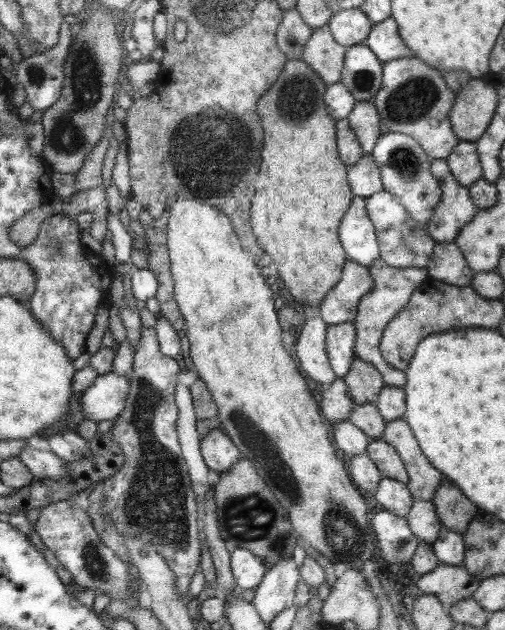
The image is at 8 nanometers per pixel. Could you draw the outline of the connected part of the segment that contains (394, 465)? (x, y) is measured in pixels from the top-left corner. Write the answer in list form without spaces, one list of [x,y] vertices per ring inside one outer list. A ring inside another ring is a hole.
[[[384,438],[373,439],[369,443],[366,454],[377,464],[384,477],[398,480],[407,485],[409,482],[408,469],[393,444],[386,443]]]

